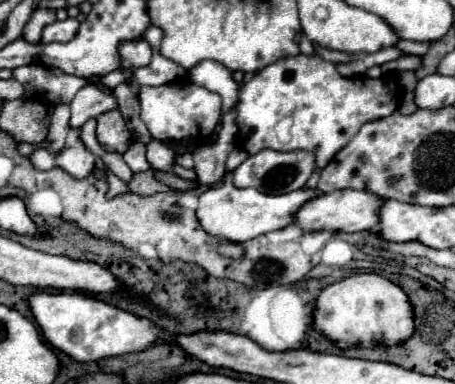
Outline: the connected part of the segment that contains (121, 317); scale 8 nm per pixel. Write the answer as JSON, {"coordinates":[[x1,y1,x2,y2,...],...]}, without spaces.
{"coordinates":[[36,293,30,297,30,307,44,339,54,349,68,353,76,361,98,361,104,357,134,353,162,341,158,337,158,329,148,319,136,317,82,293]]}

